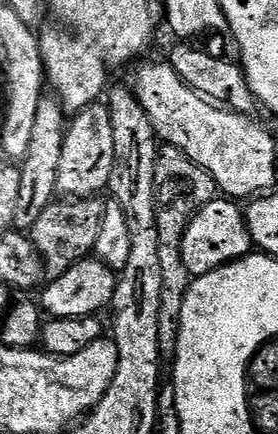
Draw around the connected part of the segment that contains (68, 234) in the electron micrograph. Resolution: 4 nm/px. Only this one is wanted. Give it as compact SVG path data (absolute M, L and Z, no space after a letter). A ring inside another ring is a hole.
M97 197L55 200L48 208L44 208L40 220L36 220L36 224L28 231L30 239L40 252L42 261L46 263L47 275L60 275L75 266L79 260L94 254L96 236L100 236L104 220L104 205L98 201Z

